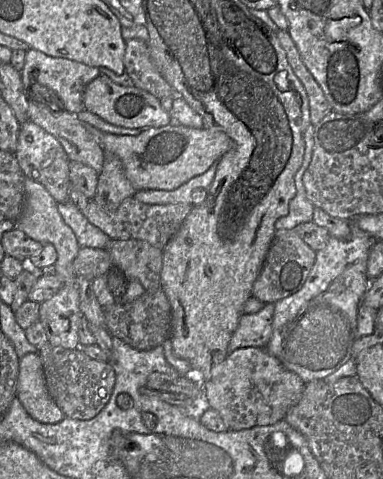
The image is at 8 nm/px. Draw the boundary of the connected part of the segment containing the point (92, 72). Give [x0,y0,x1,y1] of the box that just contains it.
[20,49,102,114]

